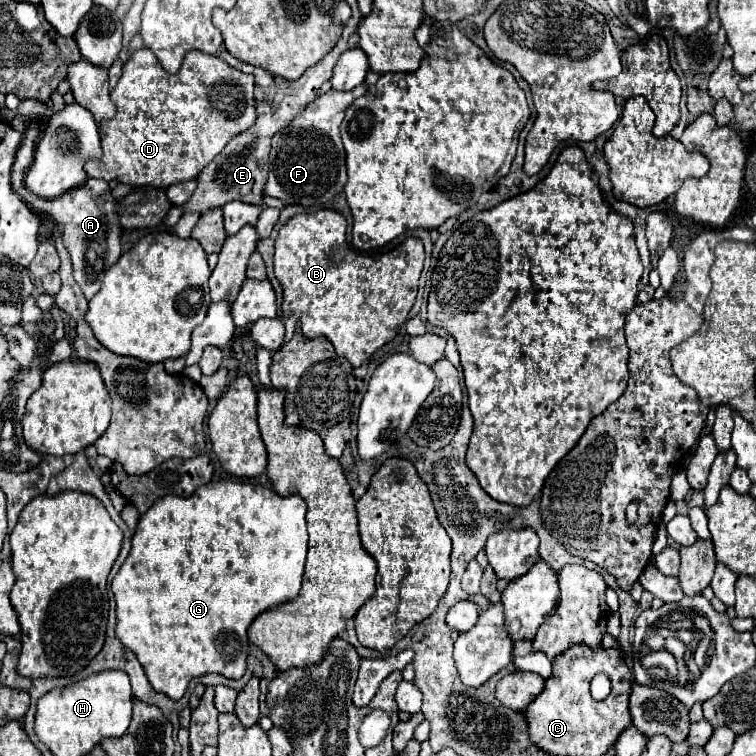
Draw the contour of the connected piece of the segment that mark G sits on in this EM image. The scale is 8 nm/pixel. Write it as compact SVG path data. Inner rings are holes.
M221 480L221 482L209 482L201 486L193 496L181 500L181 496L165 496L165 500L157 500L145 516L139 518L137 532L131 542L131 552L127 560L123 562L121 570L115 574L111 582L111 590L115 596L117 604L117 628L115 634L121 640L123 646L133 650L151 682L151 686L157 692L167 694L173 702L179 702L189 686L189 682L197 676L217 672L227 678L241 678L245 668L247 668L247 654L249 654L249 640L247 640L247 628L251 622L265 610L277 608L281 604L293 602L299 596L301 590L301 580L303 580L303 566L305 566L305 554L307 554L307 526L305 526L305 502L299 496L279 496L277 492L269 488L259 488L253 484L243 484L243 482L231 482L231 480Z

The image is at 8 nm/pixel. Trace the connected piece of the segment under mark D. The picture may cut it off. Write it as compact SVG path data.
M147 48L143 50L137 50L131 54L131 58L123 64L123 74L119 78L119 84L113 88L111 92L111 100L113 104L117 106L117 114L113 118L113 122L105 122L105 124L99 124L99 132L101 132L101 148L103 148L103 156L101 160L93 162L93 168L85 168L87 176L89 178L101 178L101 180L113 180L113 178L119 178L119 182L123 184L129 184L133 188L141 188L141 186L155 186L155 188L167 188L167 186L173 186L173 184L181 184L181 182L187 182L187 180L193 180L201 174L201 170L227 146L227 142L231 138L235 138L237 134L245 132L247 128L251 128L251 124L257 120L257 112L255 112L255 96L253 96L253 88L255 88L255 78L251 74L245 74L241 70L235 70L231 68L225 60L221 60L219 56L209 56L209 54L203 54L199 50L193 50L185 56L183 60L183 66L177 74L167 74L163 70L163 66L159 64L159 60L155 58L155 54Z

